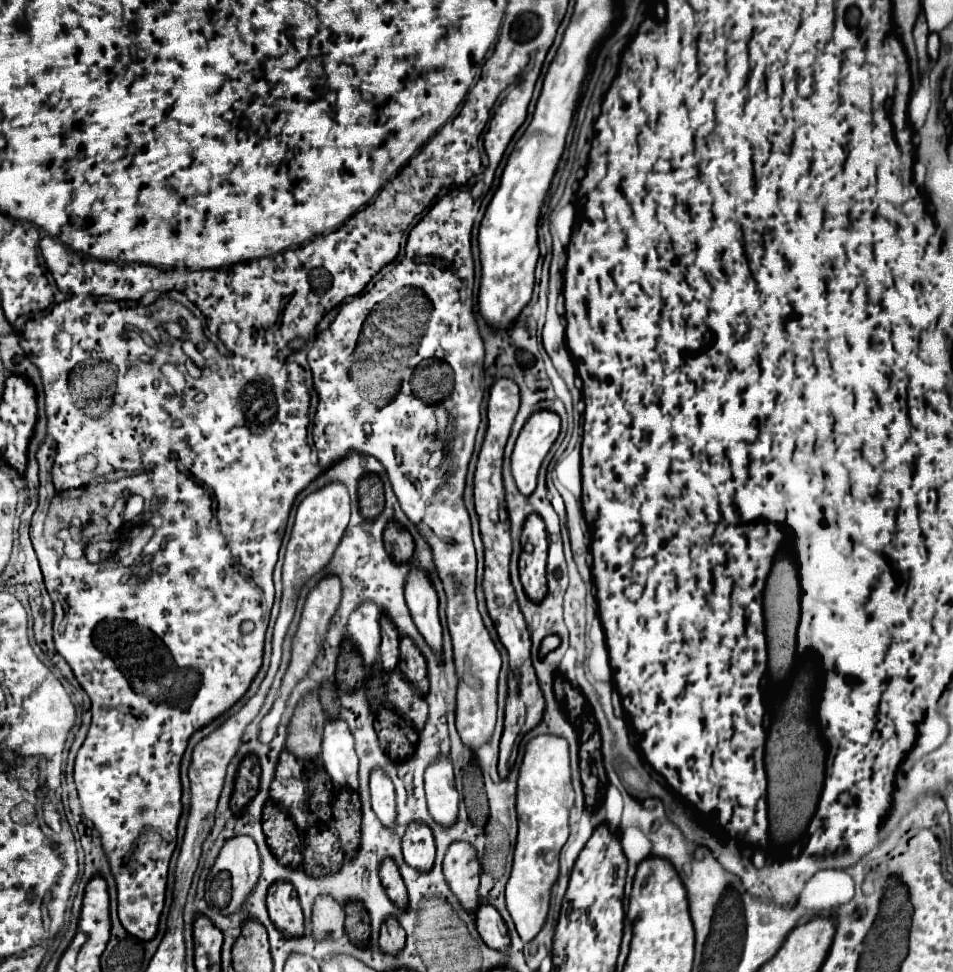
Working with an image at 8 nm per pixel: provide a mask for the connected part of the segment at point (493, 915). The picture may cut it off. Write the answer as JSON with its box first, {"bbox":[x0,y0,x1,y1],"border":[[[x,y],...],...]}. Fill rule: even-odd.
{"bbox":[474,903,510,953],"border":[[[480,903],[478,911],[474,913],[474,919],[476,919],[482,941],[490,949],[506,953],[506,949],[510,947],[510,937],[508,937],[508,929],[506,929],[506,923],[502,921],[500,913],[492,905]]]}

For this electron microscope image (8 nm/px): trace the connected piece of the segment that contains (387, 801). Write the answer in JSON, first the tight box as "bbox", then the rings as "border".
{"bbox":[370,771,396,829],"border":[[[372,771],[370,775],[370,795],[372,809],[388,829],[396,829],[396,793],[392,781],[380,771]]]}

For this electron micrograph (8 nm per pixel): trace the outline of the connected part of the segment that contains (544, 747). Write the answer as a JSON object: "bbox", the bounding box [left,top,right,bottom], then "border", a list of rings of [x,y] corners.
{"bbox":[506,735,574,943],"border":[[[556,735],[534,737],[526,745],[518,777],[518,841],[506,885],[506,907],[524,943],[530,943],[546,921],[550,889],[558,877],[558,853],[568,839],[568,813],[572,805],[574,789],[570,781],[568,741]]]}

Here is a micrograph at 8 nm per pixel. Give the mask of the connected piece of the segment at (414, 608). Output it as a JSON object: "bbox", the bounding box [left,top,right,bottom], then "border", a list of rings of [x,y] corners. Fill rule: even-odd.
{"bbox":[406,571,442,651],"border":[[[412,571],[406,579],[406,603],[412,619],[434,651],[442,651],[442,627],[438,619],[438,597],[424,571]]]}

